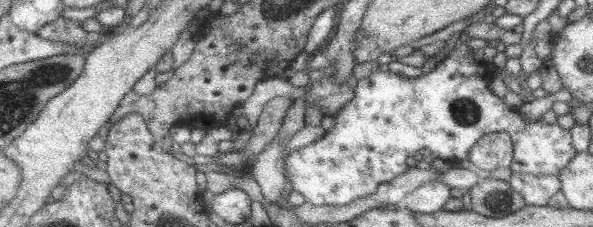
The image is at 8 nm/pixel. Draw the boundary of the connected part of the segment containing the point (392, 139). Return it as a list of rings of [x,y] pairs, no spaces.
[[[464,32],[456,41],[448,56],[439,61],[434,71],[420,77],[404,76],[398,71],[377,71],[362,78],[356,87],[356,98],[346,105],[338,115],[334,115],[334,127],[327,130],[324,137],[303,148],[296,149],[287,157],[288,178],[294,190],[300,192],[307,201],[316,205],[350,205],[358,199],[374,195],[382,183],[410,171],[408,159],[420,158],[420,149],[428,148],[438,157],[451,162],[468,159],[472,146],[488,133],[504,131],[513,141],[514,155],[510,169],[516,173],[536,176],[559,176],[560,171],[577,154],[571,133],[558,123],[526,123],[518,111],[504,103],[505,97],[498,97],[488,88],[492,77],[488,62],[482,59],[480,47],[468,44]]]

